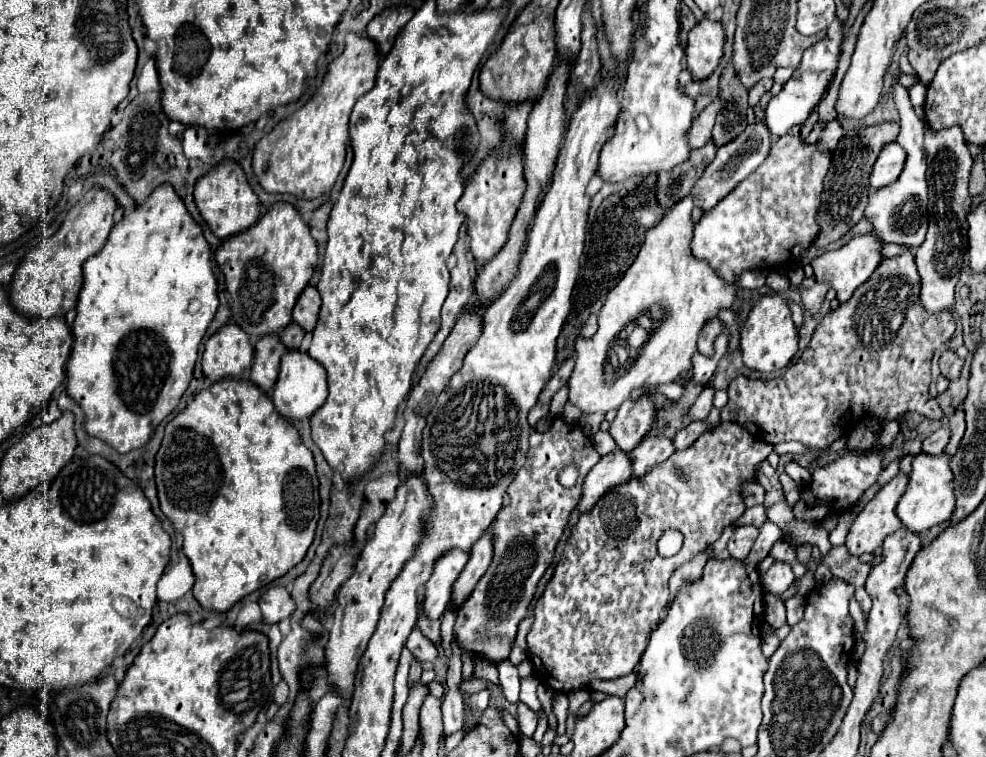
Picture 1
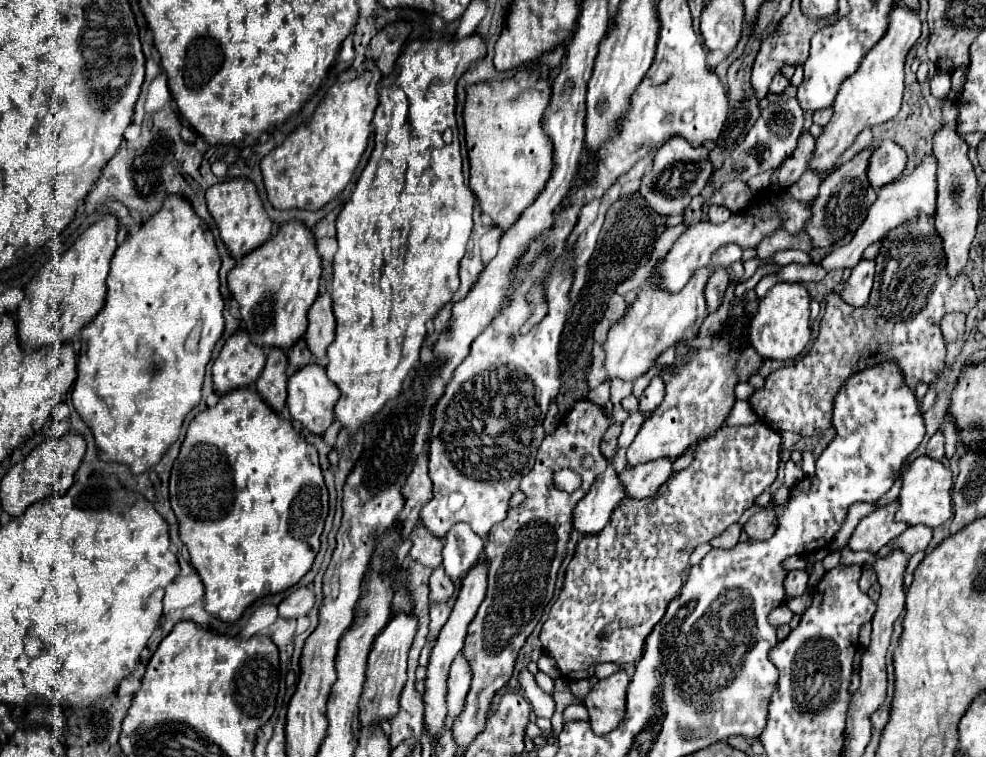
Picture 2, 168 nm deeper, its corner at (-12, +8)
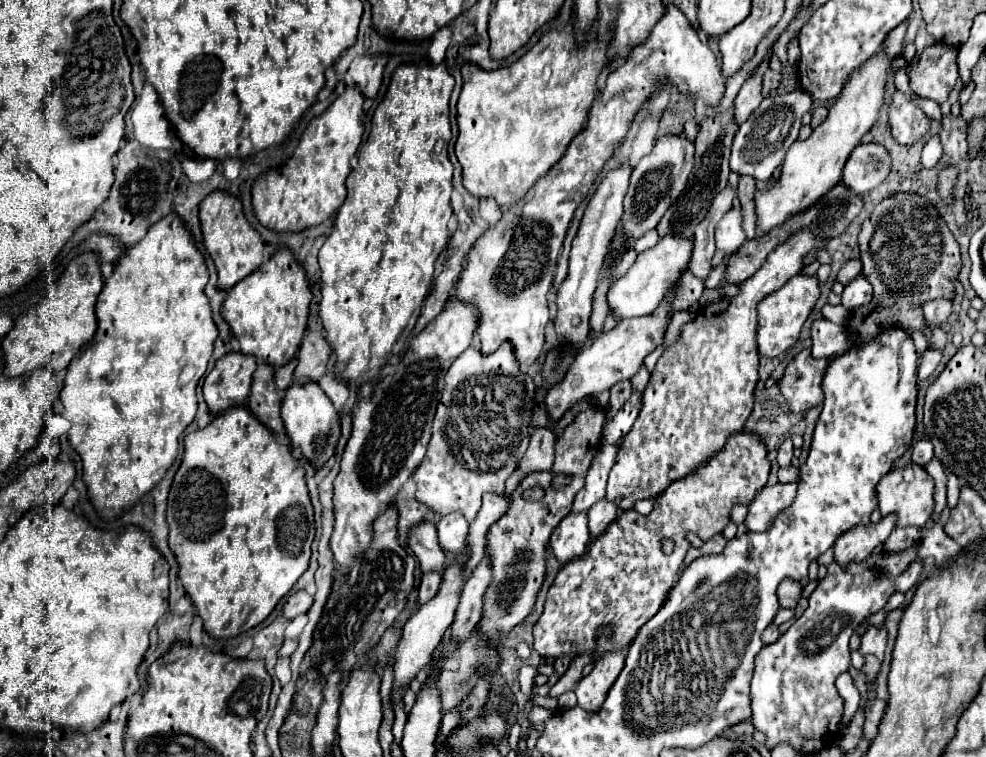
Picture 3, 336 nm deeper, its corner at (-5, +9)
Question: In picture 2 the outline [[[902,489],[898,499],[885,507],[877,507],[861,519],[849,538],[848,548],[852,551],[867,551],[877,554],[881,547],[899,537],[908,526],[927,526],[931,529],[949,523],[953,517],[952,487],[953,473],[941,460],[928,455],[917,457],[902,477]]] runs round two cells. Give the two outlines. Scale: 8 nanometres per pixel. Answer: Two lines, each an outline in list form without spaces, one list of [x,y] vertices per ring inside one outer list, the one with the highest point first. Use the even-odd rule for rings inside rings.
[[[928,455],[917,457],[902,477],[902,489],[899,493],[896,521],[902,521],[908,526],[927,526],[931,529],[949,523],[953,517],[952,487],[953,473],[949,466],[941,460],[935,460]]]
[[[895,499],[885,507],[877,507],[863,517],[849,538],[848,548],[856,552],[867,551],[877,554],[881,547],[904,533],[908,525],[895,519],[898,504],[899,500]]]

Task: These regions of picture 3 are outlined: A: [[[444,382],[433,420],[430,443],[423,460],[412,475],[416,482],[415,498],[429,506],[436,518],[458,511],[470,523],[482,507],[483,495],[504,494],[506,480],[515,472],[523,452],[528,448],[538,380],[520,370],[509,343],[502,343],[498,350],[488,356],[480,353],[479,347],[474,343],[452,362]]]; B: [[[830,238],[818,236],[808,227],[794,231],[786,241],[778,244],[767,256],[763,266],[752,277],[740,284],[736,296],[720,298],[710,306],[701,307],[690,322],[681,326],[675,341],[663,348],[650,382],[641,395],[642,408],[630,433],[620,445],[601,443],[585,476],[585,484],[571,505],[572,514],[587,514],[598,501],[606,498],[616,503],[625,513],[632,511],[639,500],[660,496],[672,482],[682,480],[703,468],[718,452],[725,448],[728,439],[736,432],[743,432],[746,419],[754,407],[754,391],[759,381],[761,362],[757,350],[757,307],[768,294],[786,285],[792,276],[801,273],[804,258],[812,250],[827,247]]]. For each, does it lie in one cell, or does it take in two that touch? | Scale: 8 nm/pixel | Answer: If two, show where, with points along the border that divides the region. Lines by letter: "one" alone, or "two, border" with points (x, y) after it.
A: one
B: two, border (619, 445), (606, 479), (605, 496)

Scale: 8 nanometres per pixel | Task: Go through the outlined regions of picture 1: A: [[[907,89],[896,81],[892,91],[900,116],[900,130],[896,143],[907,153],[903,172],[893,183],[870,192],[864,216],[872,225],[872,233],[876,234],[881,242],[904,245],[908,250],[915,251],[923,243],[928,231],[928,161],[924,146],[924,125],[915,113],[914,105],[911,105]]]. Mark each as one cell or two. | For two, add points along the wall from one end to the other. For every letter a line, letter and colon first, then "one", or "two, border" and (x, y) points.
A: one

